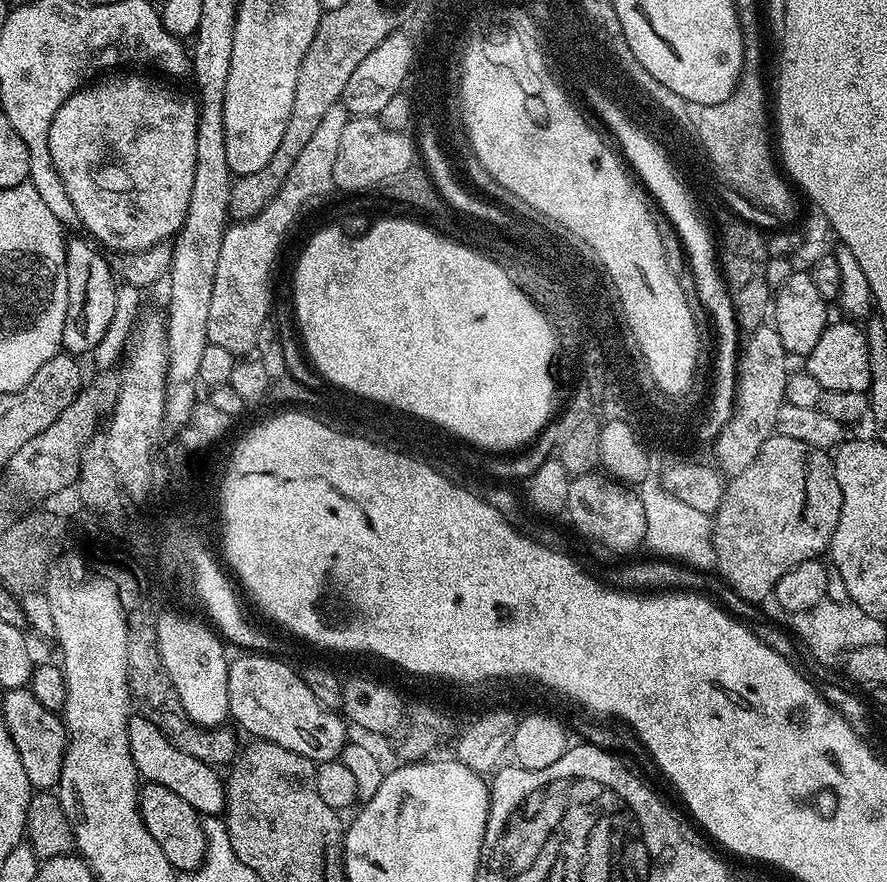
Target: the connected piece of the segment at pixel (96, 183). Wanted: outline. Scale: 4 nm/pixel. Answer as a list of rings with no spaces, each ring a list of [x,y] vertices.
[[[108,74],[103,78],[97,79],[95,82],[85,83],[84,87],[78,89],[77,92],[70,98],[66,98],[66,102],[62,102],[62,106],[58,106],[58,114],[54,114],[54,122],[50,122],[50,158],[54,162],[54,170],[58,170],[58,178],[62,178],[62,186],[66,186],[66,194],[70,194],[70,202],[74,202],[74,210],[76,211],[77,221],[82,225],[89,237],[97,245],[103,246],[105,249],[113,248],[116,254],[131,254],[134,252],[145,252],[150,246],[162,244],[175,237],[176,233],[184,227],[184,219],[186,218],[186,210],[190,206],[190,190],[194,190],[194,166],[196,165],[196,155],[198,154],[198,146],[196,139],[198,138],[198,104],[191,95],[188,96],[184,92],[179,92],[176,88],[171,88],[163,79],[151,80],[148,76],[116,76],[120,74]]]

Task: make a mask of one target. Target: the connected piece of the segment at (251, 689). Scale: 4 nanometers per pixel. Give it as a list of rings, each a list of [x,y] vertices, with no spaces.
[[[240,654],[228,666],[228,714],[237,720],[253,737],[269,740],[278,746],[286,746],[286,750],[294,750],[294,754],[302,754],[306,758],[323,762],[337,759],[344,745],[349,743],[349,725],[339,711],[322,706],[318,698],[306,686],[306,682],[298,675],[297,669],[283,664],[272,654]]]

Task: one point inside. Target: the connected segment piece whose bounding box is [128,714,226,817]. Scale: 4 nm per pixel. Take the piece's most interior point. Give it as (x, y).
(158, 761)

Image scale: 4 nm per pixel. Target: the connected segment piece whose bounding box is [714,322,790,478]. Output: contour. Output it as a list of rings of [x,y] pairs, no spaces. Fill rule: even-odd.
[[[768,322],[758,326],[753,332],[747,333],[742,347],[738,352],[736,365],[736,409],[726,422],[722,434],[714,441],[716,460],[721,473],[731,478],[742,474],[754,458],[758,458],[758,450],[775,433],[778,422],[778,410],[785,404],[786,382],[790,375],[790,357],[786,346],[782,346],[782,338],[778,338],[778,330]]]

